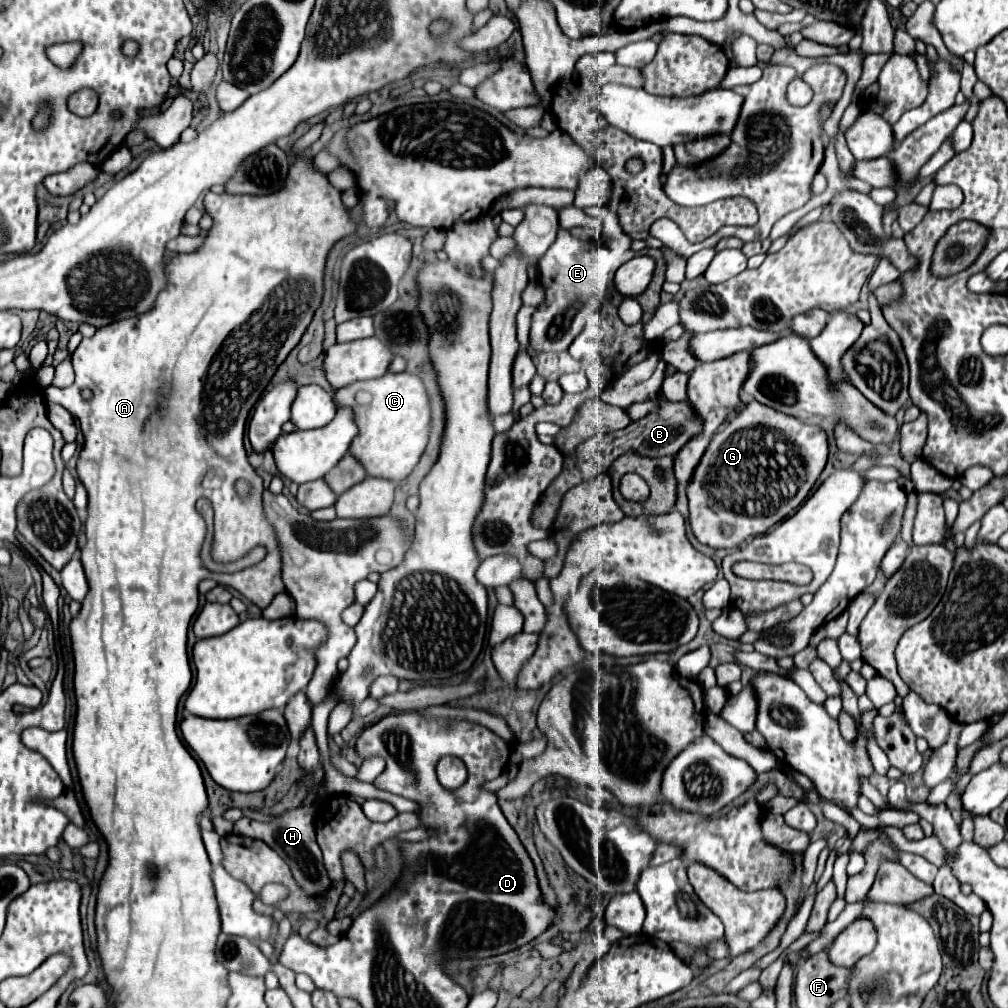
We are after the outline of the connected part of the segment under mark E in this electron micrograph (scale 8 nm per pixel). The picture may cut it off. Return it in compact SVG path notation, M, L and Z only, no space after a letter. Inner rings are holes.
M560 230L558 238L550 246L550 252L540 260L540 282L546 290L546 300L536 308L530 328L530 346L536 352L564 352L572 340L582 332L584 320L592 308L600 310L606 290L608 276L620 264L624 256L612 256L610 244L580 242L568 230ZM618 258L618 260L616 260Z

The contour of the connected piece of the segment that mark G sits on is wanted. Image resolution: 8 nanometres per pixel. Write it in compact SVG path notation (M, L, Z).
M756 400L744 404L736 418L712 436L704 458L692 474L692 482L686 486L690 504L690 526L700 544L710 548L732 550L740 546L748 536L768 532L774 524L790 516L808 496L820 472L826 466L828 440L820 426L810 426L794 416L786 416Z

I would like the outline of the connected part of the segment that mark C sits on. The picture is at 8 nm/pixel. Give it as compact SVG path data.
M386 372L380 378L336 390L334 404L336 408L350 408L356 418L358 434L352 440L350 454L356 454L356 458L364 462L368 476L400 482L412 472L428 444L430 430L430 408L420 378L408 372Z

